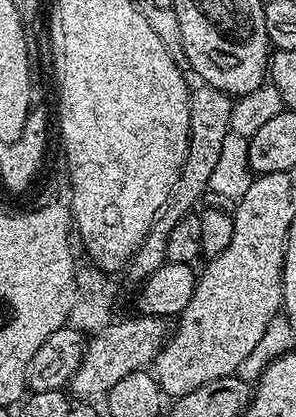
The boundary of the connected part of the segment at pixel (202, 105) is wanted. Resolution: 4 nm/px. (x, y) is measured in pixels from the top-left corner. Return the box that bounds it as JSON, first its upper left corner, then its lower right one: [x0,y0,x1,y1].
[130,85,233,281]

